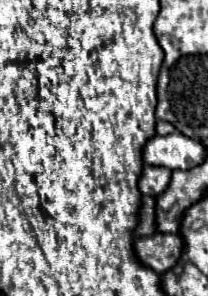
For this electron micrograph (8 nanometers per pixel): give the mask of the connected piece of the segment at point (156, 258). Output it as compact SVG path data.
M156 232L154 236L138 238L136 254L144 266L150 266L156 274L166 274L182 256L182 236Z

